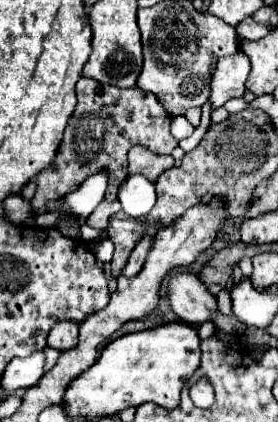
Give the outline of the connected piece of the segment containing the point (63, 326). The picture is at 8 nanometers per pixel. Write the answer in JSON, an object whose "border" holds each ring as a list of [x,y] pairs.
{"border":[[[61,321],[51,327],[51,333],[47,337],[47,345],[53,349],[65,351],[65,349],[75,347],[77,339],[79,339],[79,325],[69,323],[69,321]]]}

